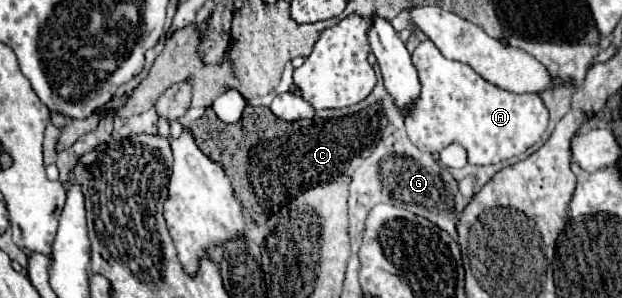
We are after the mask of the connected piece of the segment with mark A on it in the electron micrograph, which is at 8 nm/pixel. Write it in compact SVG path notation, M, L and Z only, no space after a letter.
M429 39L419 43L411 57L419 73L421 93L409 115L405 115L405 127L409 139L421 151L439 153L447 145L459 143L467 153L469 165L501 163L527 151L547 129L547 107L537 93L515 95L503 91L477 75L469 65L447 61Z

